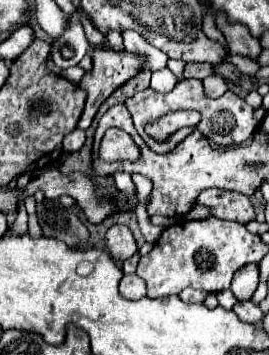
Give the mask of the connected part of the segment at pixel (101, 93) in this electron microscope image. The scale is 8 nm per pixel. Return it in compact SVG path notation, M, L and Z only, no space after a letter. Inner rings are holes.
M111 48L95 50L93 52L93 68L81 78L79 86L85 88L87 100L81 114L81 120L77 122L79 130L87 130L91 126L91 120L101 106L101 102L123 82L133 78L141 68L145 60L135 54L127 52L113 52Z

